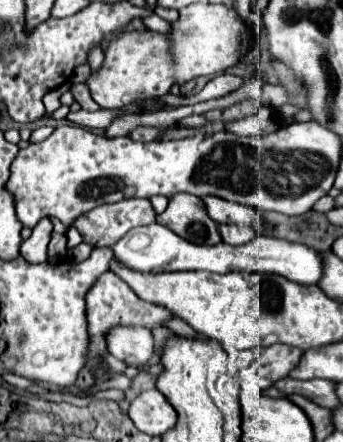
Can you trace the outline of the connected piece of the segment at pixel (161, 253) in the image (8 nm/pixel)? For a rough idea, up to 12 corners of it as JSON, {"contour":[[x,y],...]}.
{"contour":[[162,224],[112,246],[140,272],[322,276],[320,252],[260,234],[246,246],[198,246]]}

